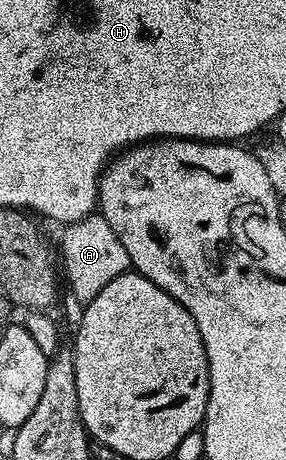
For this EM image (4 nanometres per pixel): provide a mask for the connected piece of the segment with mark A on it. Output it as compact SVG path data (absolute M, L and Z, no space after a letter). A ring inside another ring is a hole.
M94 212L87 215L82 222L70 222L62 230L65 230L61 234L61 258L65 261L63 274L64 277L65 274L69 277L69 290L78 298L78 303L84 304L95 300L95 296L99 296L99 292L103 292L103 288L107 288L107 284L115 280L115 276L124 274L130 269L127 248L119 244L119 236L115 236L111 224L107 224L107 220L101 217L100 213Z

